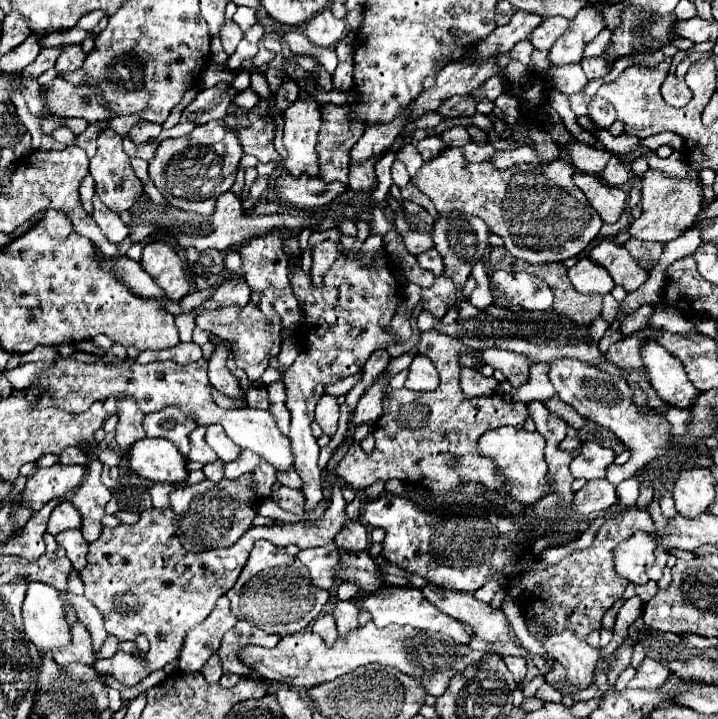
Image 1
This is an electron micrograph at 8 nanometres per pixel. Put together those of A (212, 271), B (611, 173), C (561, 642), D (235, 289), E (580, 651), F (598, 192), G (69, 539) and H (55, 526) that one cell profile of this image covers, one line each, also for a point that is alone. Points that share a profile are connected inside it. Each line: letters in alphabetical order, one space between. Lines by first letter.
A
B
C E
D
F
G
H

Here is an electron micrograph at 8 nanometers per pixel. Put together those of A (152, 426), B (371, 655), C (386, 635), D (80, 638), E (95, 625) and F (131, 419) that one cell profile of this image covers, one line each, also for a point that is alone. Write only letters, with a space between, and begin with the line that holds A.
A
B C
D
E
F

